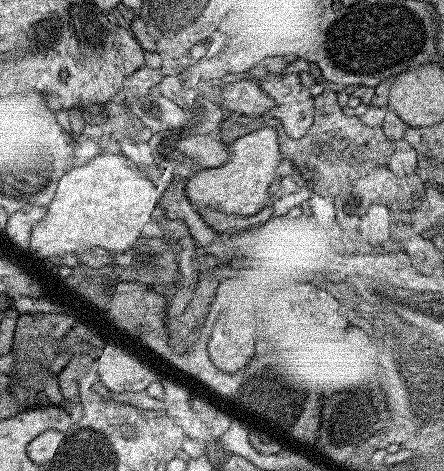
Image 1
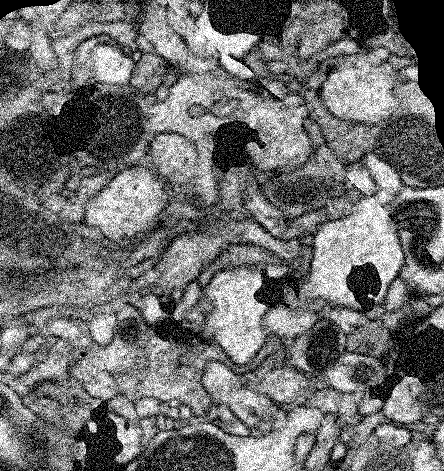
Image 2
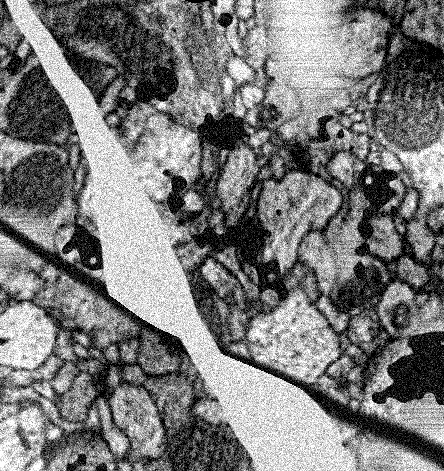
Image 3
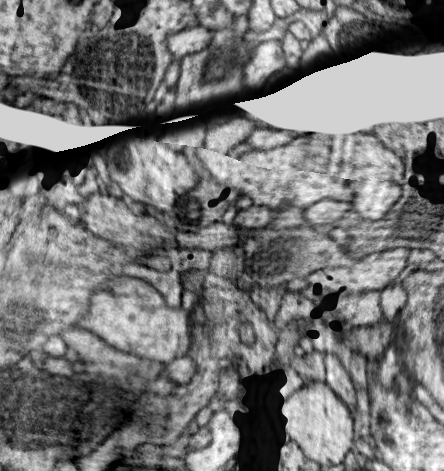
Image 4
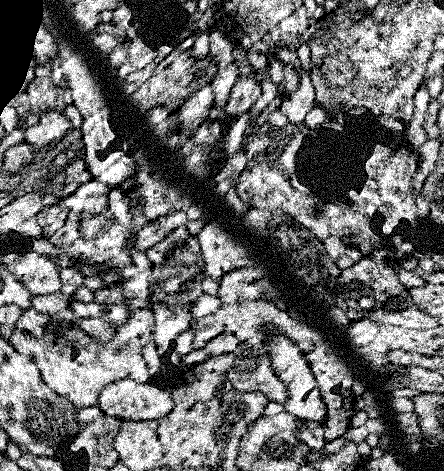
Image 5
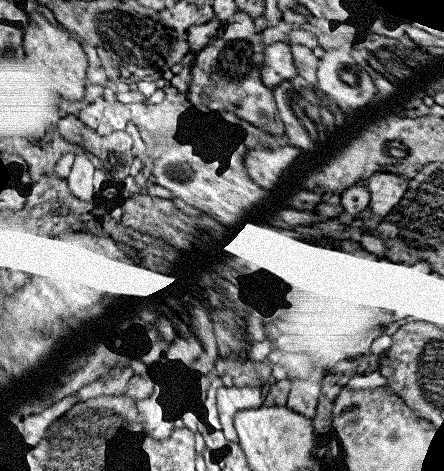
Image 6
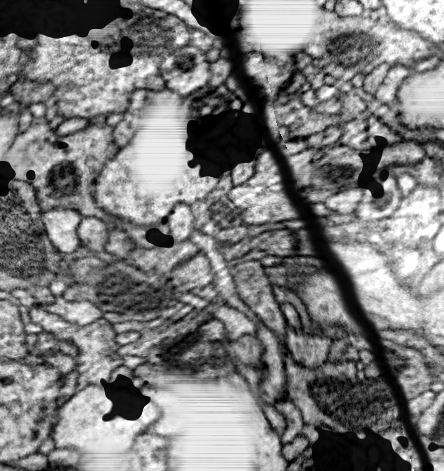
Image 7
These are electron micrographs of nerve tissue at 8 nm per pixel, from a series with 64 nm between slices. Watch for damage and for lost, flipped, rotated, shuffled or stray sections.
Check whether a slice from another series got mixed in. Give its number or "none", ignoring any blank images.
5

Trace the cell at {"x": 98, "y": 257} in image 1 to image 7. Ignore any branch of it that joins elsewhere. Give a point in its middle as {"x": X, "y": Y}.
{"x": 93, "y": 233}

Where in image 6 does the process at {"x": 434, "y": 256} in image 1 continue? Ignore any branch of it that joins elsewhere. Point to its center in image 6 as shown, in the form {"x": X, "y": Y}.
{"x": 79, "y": 182}

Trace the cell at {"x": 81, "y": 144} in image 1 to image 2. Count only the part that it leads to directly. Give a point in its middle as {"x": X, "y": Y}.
{"x": 396, "y": 296}

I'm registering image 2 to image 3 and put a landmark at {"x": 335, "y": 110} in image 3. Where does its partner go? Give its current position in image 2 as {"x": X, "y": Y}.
{"x": 158, "y": 399}

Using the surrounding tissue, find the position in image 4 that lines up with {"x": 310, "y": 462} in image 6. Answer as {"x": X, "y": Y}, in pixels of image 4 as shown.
{"x": 359, "y": 452}

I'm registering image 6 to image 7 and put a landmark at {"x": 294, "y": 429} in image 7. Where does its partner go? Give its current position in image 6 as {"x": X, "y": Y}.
{"x": 136, "y": 364}

